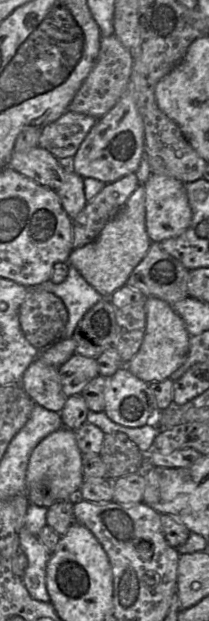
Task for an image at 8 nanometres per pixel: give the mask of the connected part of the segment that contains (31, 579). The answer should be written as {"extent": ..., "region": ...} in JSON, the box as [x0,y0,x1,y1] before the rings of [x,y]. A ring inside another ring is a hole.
{"extent":[19,526,51,602],"region":[[[23,526],[19,532],[19,549],[28,559],[23,582],[32,598],[50,602],[46,586],[47,564],[51,556],[49,551],[38,539]]]}

